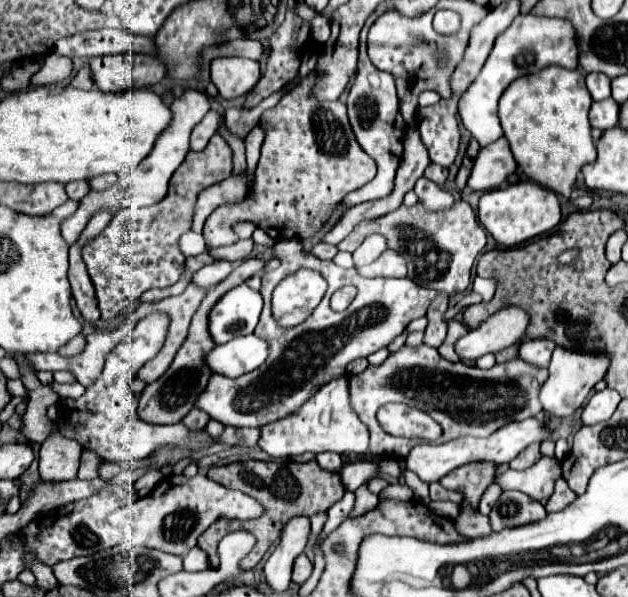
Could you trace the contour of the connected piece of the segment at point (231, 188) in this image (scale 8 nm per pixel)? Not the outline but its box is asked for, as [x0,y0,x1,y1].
[192,175,246,233]

